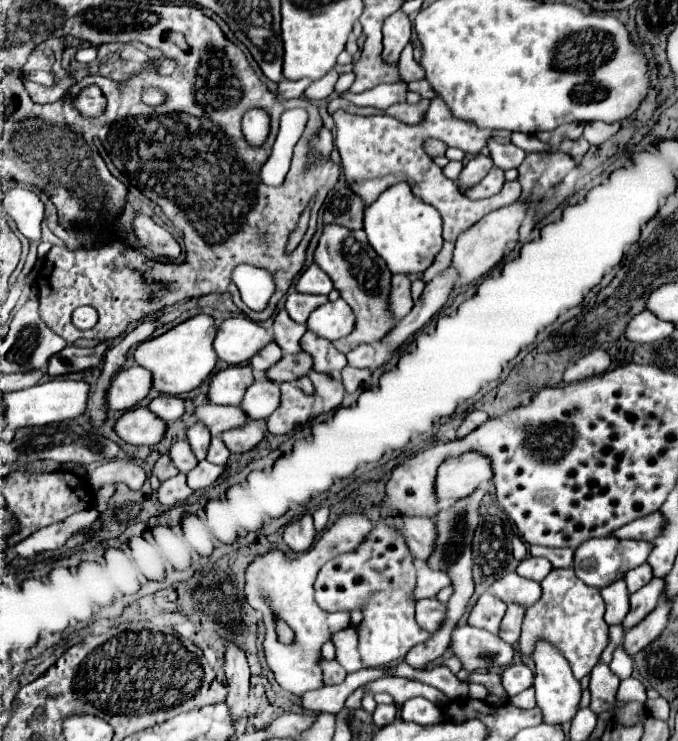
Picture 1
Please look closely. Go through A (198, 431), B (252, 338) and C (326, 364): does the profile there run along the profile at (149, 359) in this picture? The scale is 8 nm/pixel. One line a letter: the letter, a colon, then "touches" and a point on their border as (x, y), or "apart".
A: apart
B: touches (213, 346)
C: apart

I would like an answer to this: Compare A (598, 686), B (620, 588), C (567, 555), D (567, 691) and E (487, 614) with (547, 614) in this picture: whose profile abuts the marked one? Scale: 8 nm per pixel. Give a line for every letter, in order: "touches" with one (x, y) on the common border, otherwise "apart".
A: touches (593, 667)
B: touches (604, 607)
C: touches (562, 567)
D: touches (561, 653)
E: apart

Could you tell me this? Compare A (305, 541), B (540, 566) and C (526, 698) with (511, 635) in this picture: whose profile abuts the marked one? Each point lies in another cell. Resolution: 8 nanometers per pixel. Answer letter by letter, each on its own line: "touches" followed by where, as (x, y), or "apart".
A: apart
B: apart
C: apart

